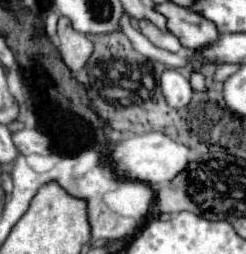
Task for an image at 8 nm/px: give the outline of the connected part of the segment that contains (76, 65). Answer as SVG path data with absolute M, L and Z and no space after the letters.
M59 17L59 51L61 57L65 61L65 65L77 73L83 69L83 65L87 63L89 55L93 53L93 43L89 41L87 35L77 33L71 25L67 17Z

